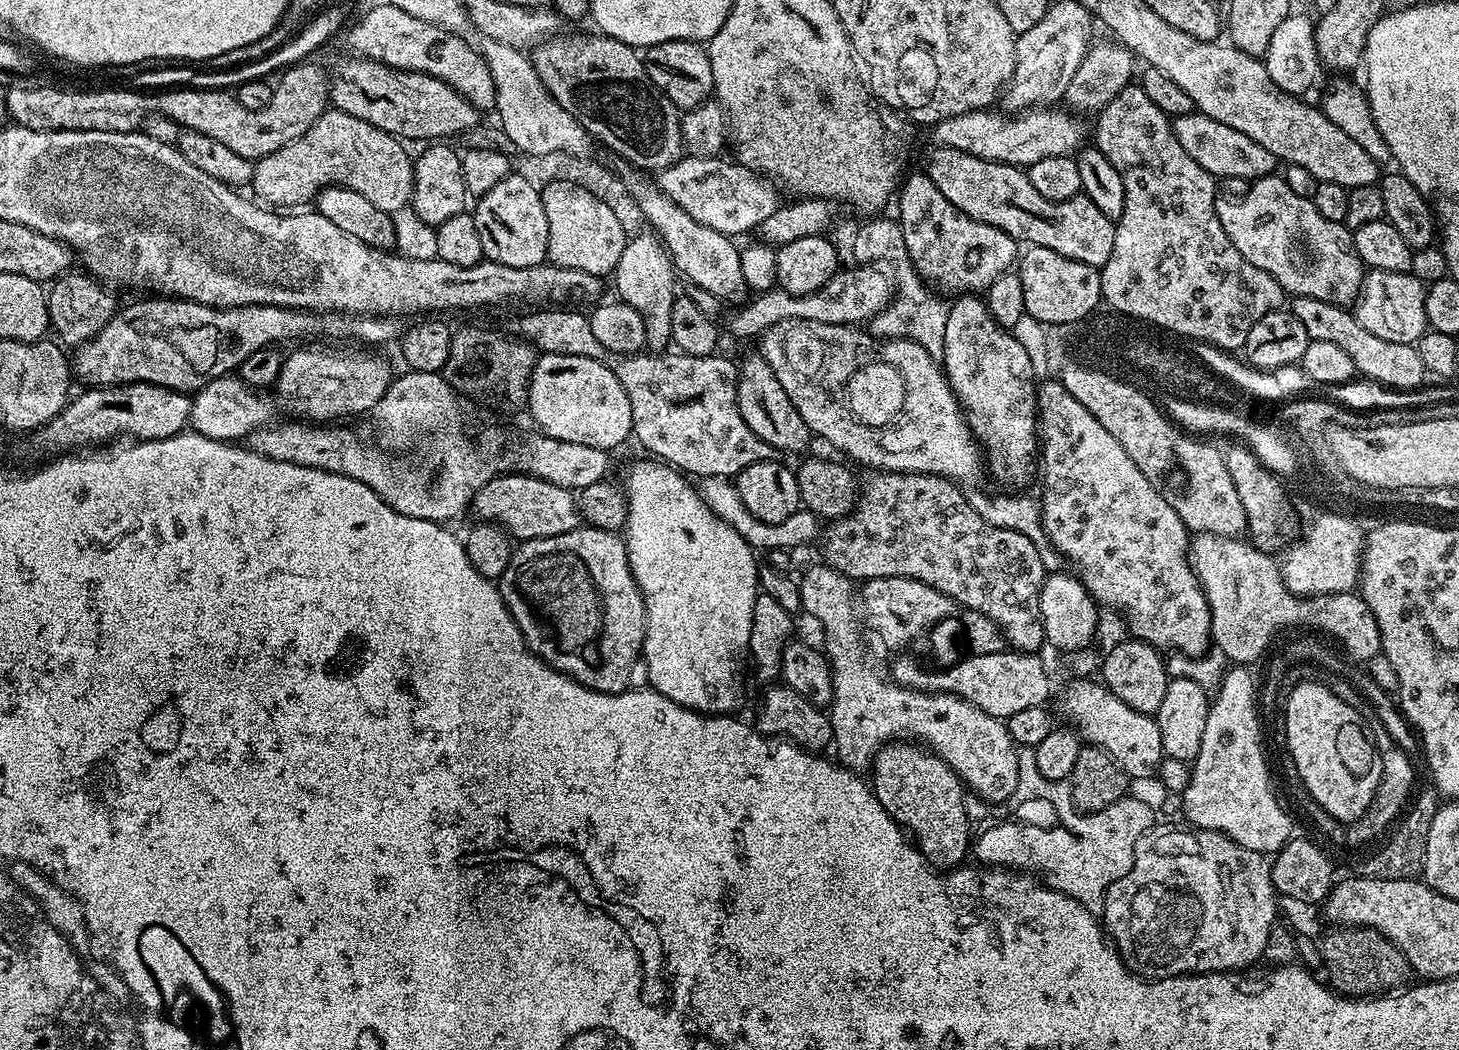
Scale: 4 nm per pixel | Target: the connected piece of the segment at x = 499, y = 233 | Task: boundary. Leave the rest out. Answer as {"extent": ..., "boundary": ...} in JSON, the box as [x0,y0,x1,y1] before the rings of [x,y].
{"extent":[472,174,548,268],"boundary":[[[510,174],[494,190],[475,201],[472,212],[485,257],[502,266],[525,268],[545,263],[548,258],[548,227],[541,189],[530,186],[520,175]]]}

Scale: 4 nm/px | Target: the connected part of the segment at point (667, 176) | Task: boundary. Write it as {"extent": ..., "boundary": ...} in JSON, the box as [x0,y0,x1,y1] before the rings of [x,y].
{"extent":[658,155,778,238],"boundary":[[[685,155],[669,168],[660,169],[658,185],[696,222],[728,237],[739,238],[751,228],[752,231],[759,229],[760,224],[774,214],[778,206],[778,189],[773,181],[759,172],[751,172],[746,166],[724,159]]]}

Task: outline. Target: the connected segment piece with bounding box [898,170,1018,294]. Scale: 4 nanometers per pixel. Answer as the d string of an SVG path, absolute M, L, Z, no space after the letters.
M916 170L906 180L898 188L898 223L905 236L910 262L921 279L937 289L949 288L956 292L952 294L960 294L965 290L976 294L988 289L994 278L1013 267L1018 256L1018 242L1013 236L962 214L954 202L946 202L938 186L934 186L934 182L930 182L923 171Z

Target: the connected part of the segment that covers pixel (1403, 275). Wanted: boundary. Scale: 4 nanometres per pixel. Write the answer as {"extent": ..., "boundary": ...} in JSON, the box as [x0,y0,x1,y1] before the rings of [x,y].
{"extent":[1354,271,1429,344],"boundary":[[[1369,271],[1365,275],[1364,282],[1360,286],[1360,295],[1354,301],[1354,315],[1370,334],[1377,338],[1386,338],[1386,342],[1402,342],[1403,344],[1415,344],[1429,331],[1426,314],[1426,285],[1424,281],[1413,276],[1411,272],[1374,272]]]}

